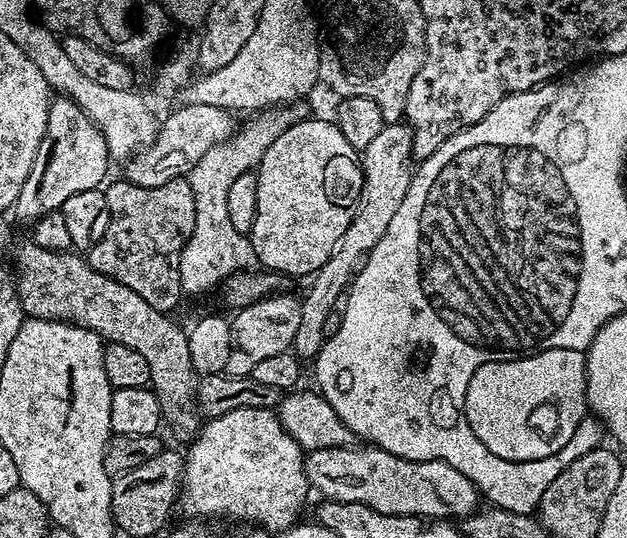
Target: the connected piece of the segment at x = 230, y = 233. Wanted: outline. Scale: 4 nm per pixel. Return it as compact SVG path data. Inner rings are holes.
M270 110L247 119L250 121L243 128L241 125L230 139L212 146L212 150L208 150L208 154L204 154L190 171L188 179L194 195L195 218L192 234L178 256L177 269L183 293L206 292L218 283L219 287L235 272L255 267L256 257L249 235L238 233L228 222L228 189L240 174L257 169L268 146L272 146L279 134L290 127L292 117L282 111L286 110Z

